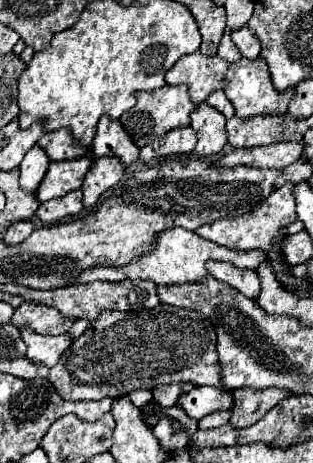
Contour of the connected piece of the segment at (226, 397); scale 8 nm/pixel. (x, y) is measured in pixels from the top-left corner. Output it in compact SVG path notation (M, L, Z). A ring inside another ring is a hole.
M193 387L193 391L185 393L177 399L177 405L195 421L203 419L205 415L221 409L229 409L233 405L231 393L221 393L215 387Z

